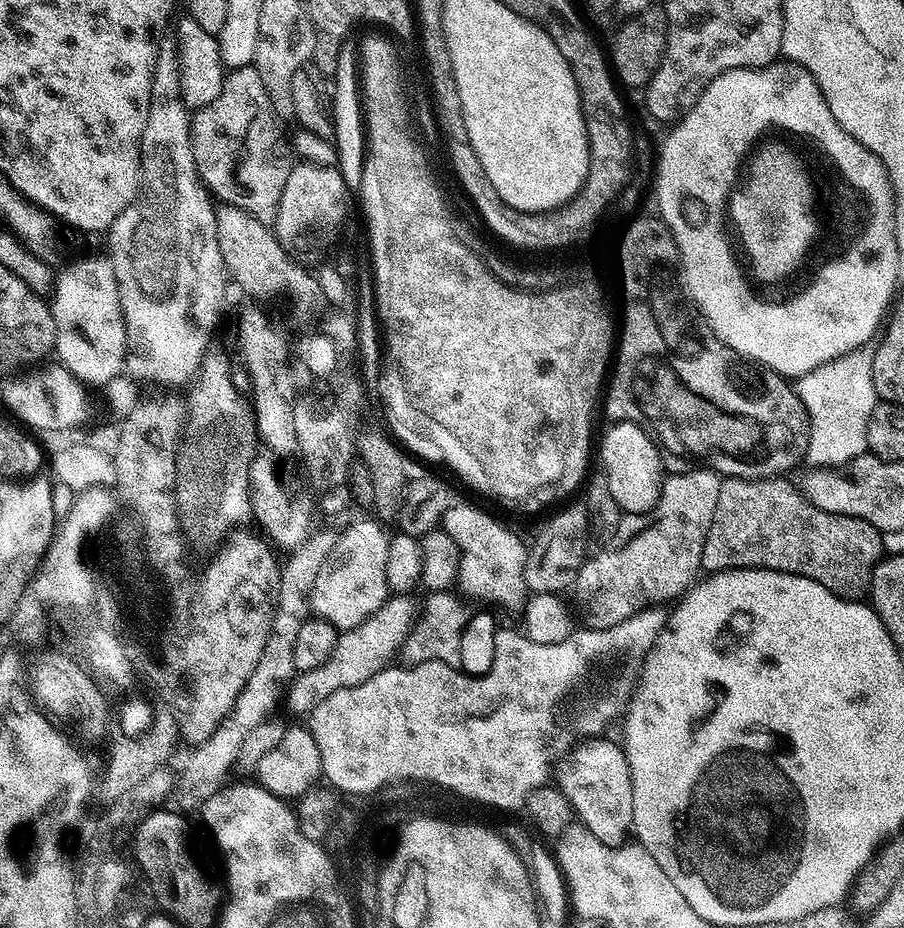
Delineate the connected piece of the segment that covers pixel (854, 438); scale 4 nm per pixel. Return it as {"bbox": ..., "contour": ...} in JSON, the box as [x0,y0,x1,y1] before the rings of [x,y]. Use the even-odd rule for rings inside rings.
{"bbox":[794,347,878,468],"contour":[[[871,347],[855,348],[845,356],[839,356],[836,360],[826,362],[795,381],[794,387],[797,396],[804,404],[808,412],[808,450],[806,460],[812,468],[835,468],[842,464],[849,464],[856,456],[865,455],[868,452],[868,439],[866,438],[866,426],[874,406],[878,402],[874,390],[874,374],[872,373]]]}

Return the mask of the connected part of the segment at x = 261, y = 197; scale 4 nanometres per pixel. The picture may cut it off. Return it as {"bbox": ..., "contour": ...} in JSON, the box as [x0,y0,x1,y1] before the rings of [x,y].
{"bbox":[192,90,294,225],"contour":[[[224,90],[224,96],[218,94],[210,104],[212,108],[202,106],[192,116],[192,149],[200,180],[220,204],[233,204],[258,218],[258,222],[275,225],[294,160],[284,160],[284,152],[280,152],[280,160],[272,156],[272,124],[268,124],[268,117],[273,110],[266,90]]]}

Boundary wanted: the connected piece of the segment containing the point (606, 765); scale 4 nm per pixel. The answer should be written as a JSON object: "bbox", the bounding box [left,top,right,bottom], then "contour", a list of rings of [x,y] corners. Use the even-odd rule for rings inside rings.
{"bbox":[558,738,634,848],"contour":[[[597,738],[572,749],[558,765],[560,793],[568,799],[575,819],[598,842],[611,848],[629,839],[634,822],[634,786],[623,747],[609,738]]]}

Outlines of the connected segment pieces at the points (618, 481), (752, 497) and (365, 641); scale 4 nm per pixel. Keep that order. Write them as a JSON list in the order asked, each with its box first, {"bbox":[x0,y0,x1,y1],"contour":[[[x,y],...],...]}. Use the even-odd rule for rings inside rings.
[{"bbox":[600,422,666,513],"contour":[[[616,422],[608,427],[612,428],[606,429],[600,440],[600,464],[604,467],[601,469],[606,486],[610,486],[610,494],[614,494],[621,513],[649,512],[658,502],[666,475],[661,449],[636,424]]]},{"bbox":[701,478,885,600],"contour":[[[788,478],[721,479],[718,506],[706,542],[701,569],[711,574],[727,568],[765,568],[810,578],[846,600],[863,597],[872,583],[874,566],[885,555],[880,529],[862,518],[818,510]]]},{"bbox":[286,594,418,713],"contour":[[[408,594],[389,595],[385,604],[360,625],[341,631],[332,657],[318,666],[318,670],[299,673],[292,680],[286,693],[286,704],[296,712],[311,713],[313,708],[330,698],[330,694],[343,688],[362,686],[362,682],[389,667],[395,661],[392,659],[401,655],[404,643],[416,626],[418,604],[416,606],[412,598]]]}]

